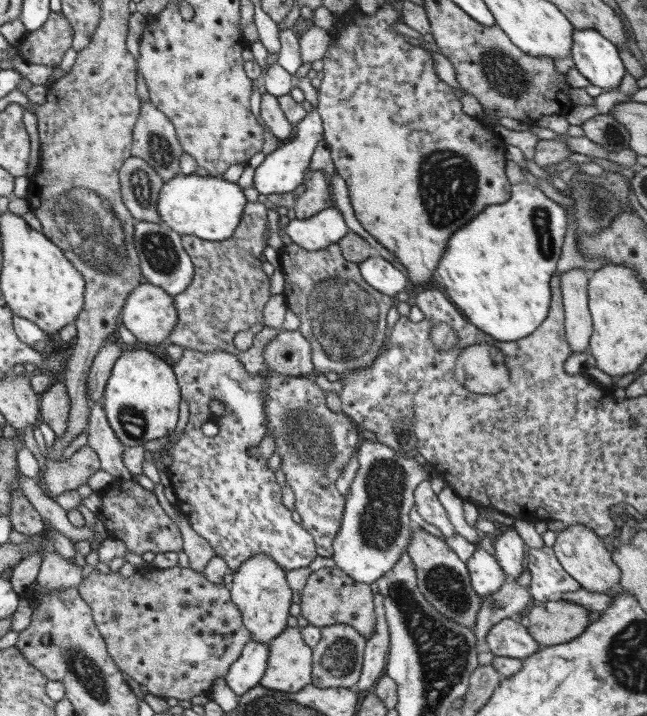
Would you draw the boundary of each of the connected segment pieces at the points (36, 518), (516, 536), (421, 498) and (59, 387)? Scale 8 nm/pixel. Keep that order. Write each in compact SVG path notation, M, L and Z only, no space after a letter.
M14 489L12 491L11 500L11 514L9 517L15 531L26 534L26 536L44 532L42 517L20 490L16 491Z
M510 528L508 532L498 533L493 540L496 549L497 563L502 567L504 576L515 580L525 570L525 560L528 547L520 534Z
M424 480L414 492L415 506L418 514L428 524L435 526L444 537L454 536L456 530L450 518L440 503L437 495L432 491L430 481Z
M54 382L39 400L40 422L45 422L56 437L65 434L69 423L70 399L64 383Z

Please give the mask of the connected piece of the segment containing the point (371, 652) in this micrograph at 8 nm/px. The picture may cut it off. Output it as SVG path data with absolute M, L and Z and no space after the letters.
M380 592L373 596L376 624L374 632L367 640L365 646L363 667L357 682L359 690L368 690L370 686L374 686L377 680L380 679L382 672L384 672L389 649L390 637L385 615L386 610L383 604L384 597L380 595Z

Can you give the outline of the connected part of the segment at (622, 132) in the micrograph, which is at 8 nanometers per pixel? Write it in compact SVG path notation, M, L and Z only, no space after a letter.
M610 113L592 116L581 127L586 138L610 152L629 147L630 133L624 124L620 124Z

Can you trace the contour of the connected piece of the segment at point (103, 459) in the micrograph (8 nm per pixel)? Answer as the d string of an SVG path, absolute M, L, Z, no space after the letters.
M103 398L91 407L87 426L87 445L98 454L101 469L108 472L113 479L131 480L131 473L124 466L124 460L122 460L126 446L118 440L116 433L109 425L102 401Z

